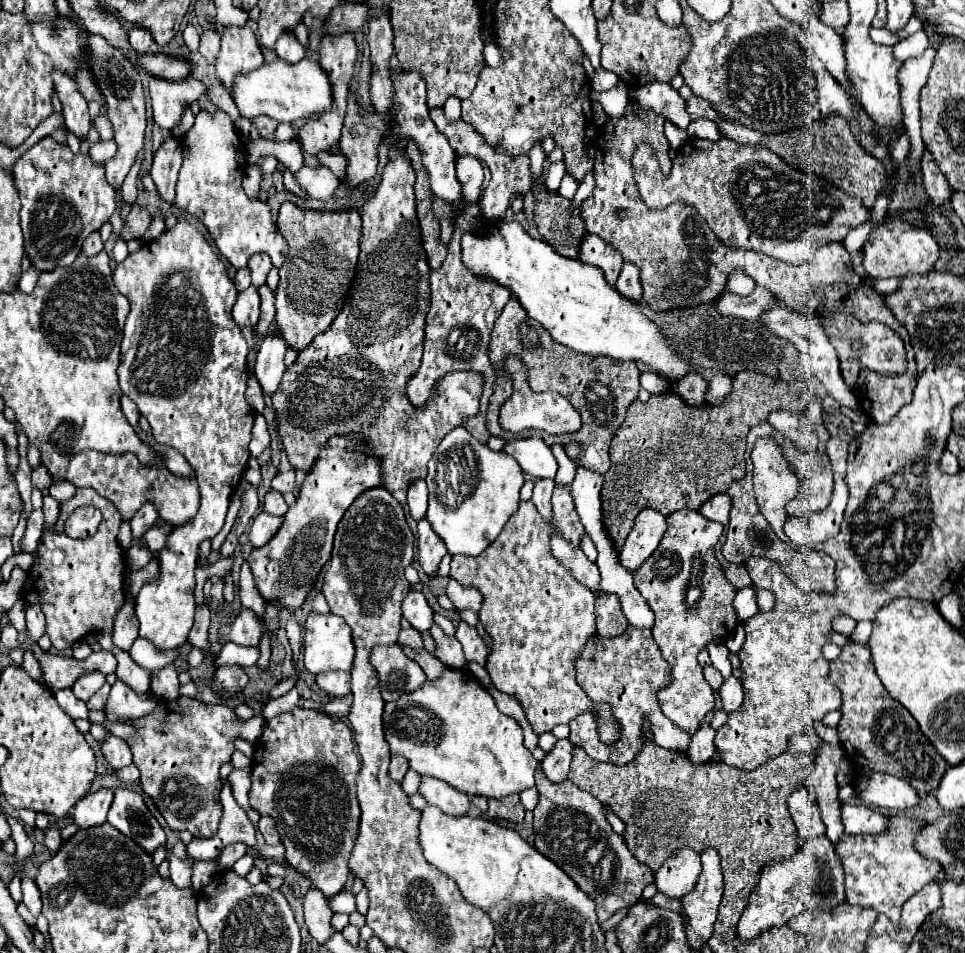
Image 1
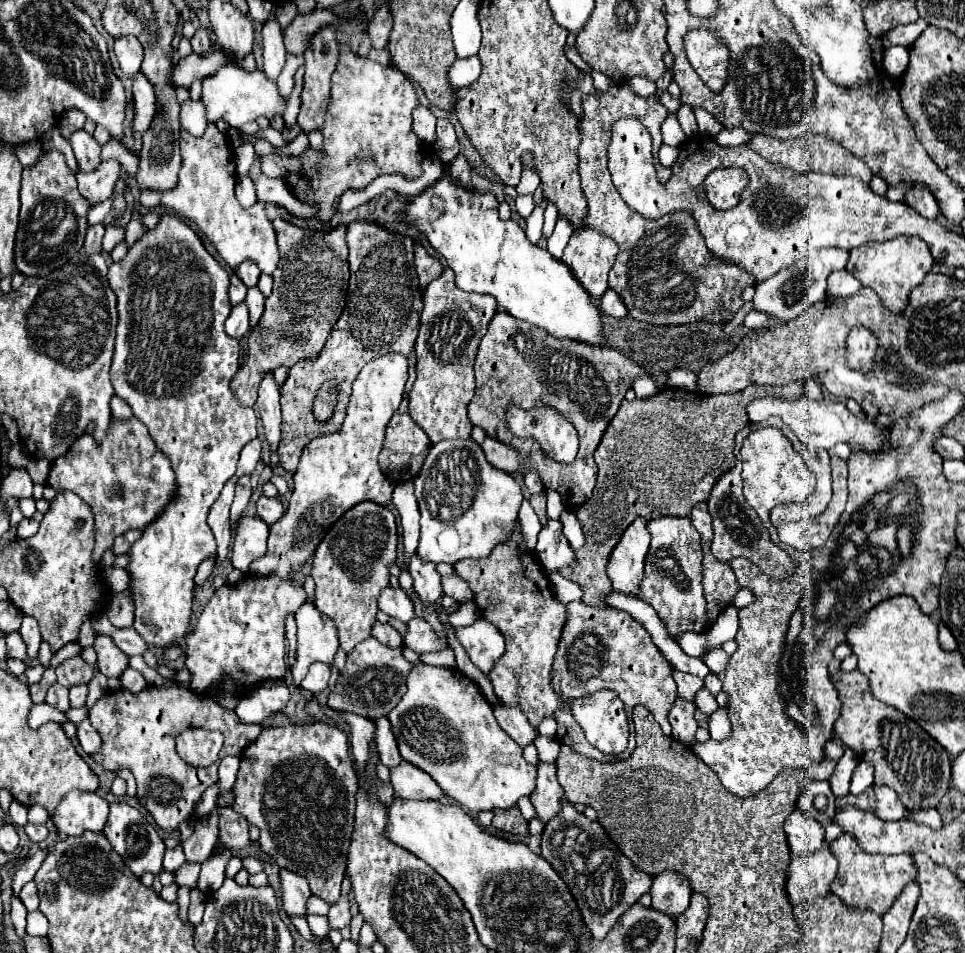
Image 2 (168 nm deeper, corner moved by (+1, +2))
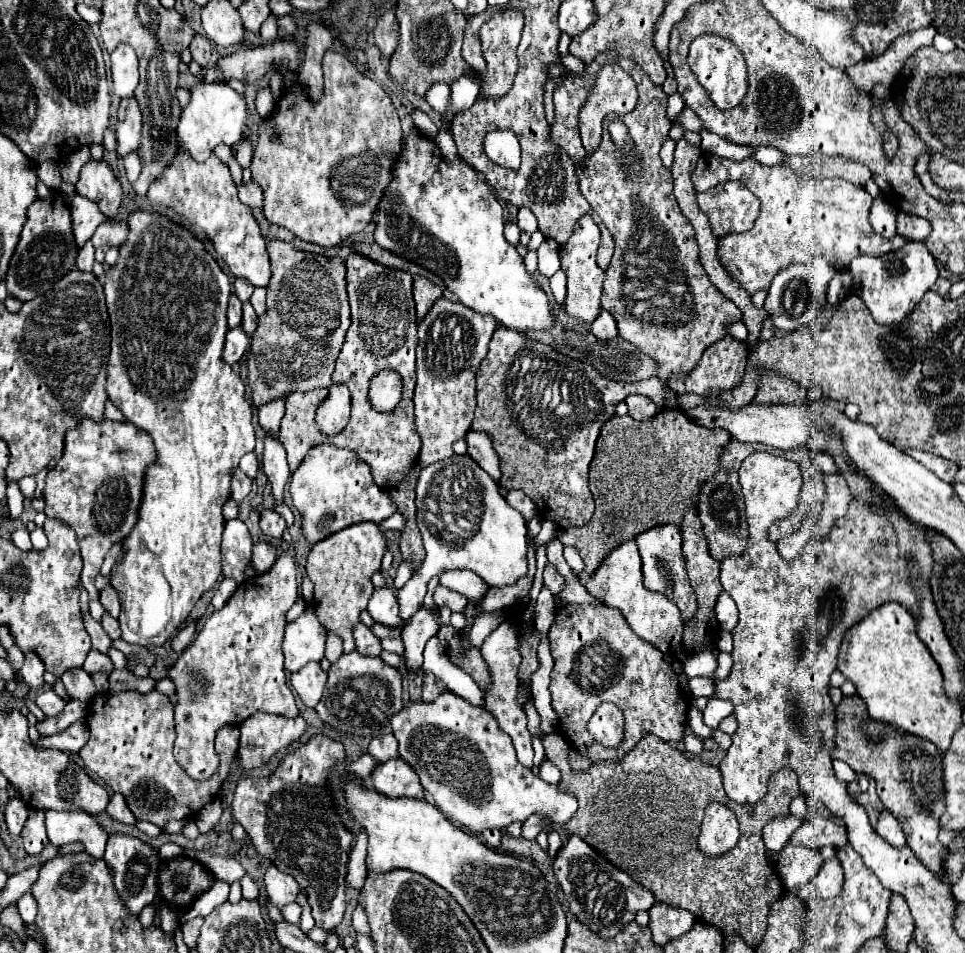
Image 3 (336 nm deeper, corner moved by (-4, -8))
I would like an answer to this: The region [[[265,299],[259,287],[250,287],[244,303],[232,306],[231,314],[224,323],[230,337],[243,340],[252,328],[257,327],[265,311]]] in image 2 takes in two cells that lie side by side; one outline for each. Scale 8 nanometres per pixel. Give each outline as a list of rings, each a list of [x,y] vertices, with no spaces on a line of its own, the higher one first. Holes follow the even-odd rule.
[[[250,287],[247,291],[247,296],[245,298],[245,304],[249,308],[249,321],[250,327],[257,327],[263,312],[265,311],[265,299],[262,295],[259,287]]]
[[[245,302],[232,306],[231,314],[224,323],[224,329],[230,337],[237,340],[243,340],[243,337],[252,330],[249,321],[249,308]]]

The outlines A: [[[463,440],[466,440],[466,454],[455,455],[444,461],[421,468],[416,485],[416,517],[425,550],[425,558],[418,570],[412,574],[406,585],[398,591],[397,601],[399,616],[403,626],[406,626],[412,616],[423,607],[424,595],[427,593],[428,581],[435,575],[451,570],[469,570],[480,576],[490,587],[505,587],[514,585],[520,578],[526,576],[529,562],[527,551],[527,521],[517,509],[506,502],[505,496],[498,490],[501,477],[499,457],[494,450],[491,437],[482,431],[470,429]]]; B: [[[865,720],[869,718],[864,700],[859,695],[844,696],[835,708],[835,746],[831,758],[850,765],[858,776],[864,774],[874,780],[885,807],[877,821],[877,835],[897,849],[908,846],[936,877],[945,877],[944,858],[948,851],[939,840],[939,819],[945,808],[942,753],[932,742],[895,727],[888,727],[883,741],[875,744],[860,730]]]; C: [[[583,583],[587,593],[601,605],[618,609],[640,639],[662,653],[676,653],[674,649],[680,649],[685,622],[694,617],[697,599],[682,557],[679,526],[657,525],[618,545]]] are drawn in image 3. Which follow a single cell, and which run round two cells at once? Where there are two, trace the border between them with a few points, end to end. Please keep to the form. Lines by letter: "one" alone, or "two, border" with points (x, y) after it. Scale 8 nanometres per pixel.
A: two, border (466, 454), (482, 467), (497, 482)
B: two, border (885, 810), (897, 820), (904, 833), (906, 845)
C: two, border (635, 539), (641, 561), (642, 583), (650, 590), (662, 592), (677, 607), (684, 622)

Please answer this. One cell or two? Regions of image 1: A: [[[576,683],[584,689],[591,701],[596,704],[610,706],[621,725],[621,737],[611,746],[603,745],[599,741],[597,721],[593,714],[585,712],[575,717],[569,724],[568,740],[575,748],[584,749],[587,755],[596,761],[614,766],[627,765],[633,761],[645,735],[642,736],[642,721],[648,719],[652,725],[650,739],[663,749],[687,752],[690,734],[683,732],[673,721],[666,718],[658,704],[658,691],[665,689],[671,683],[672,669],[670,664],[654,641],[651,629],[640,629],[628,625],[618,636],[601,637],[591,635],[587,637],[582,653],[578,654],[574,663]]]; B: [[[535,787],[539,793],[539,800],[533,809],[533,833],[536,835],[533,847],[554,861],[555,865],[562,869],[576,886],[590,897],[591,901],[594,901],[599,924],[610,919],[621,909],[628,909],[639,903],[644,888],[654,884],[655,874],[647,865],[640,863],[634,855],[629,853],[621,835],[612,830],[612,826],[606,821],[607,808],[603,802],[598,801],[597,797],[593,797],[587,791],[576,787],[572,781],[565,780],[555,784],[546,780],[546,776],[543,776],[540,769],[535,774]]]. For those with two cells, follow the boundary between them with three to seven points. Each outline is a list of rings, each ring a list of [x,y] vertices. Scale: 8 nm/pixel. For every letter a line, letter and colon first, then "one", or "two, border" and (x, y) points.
A: one
B: one

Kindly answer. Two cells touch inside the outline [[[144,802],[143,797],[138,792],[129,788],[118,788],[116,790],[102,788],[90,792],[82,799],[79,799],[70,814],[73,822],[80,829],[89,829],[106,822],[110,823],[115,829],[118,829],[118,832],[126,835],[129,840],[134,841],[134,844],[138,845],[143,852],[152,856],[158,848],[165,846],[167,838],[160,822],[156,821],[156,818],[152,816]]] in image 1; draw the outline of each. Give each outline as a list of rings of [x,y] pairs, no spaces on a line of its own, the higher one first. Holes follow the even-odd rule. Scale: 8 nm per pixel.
[[[98,789],[86,794],[75,803],[70,814],[80,829],[94,828],[107,822],[107,815],[113,802],[113,790]]]
[[[118,788],[113,790],[113,794],[107,823],[134,841],[134,844],[150,856],[158,848],[165,846],[166,833],[148,810],[143,797],[129,788]]]

